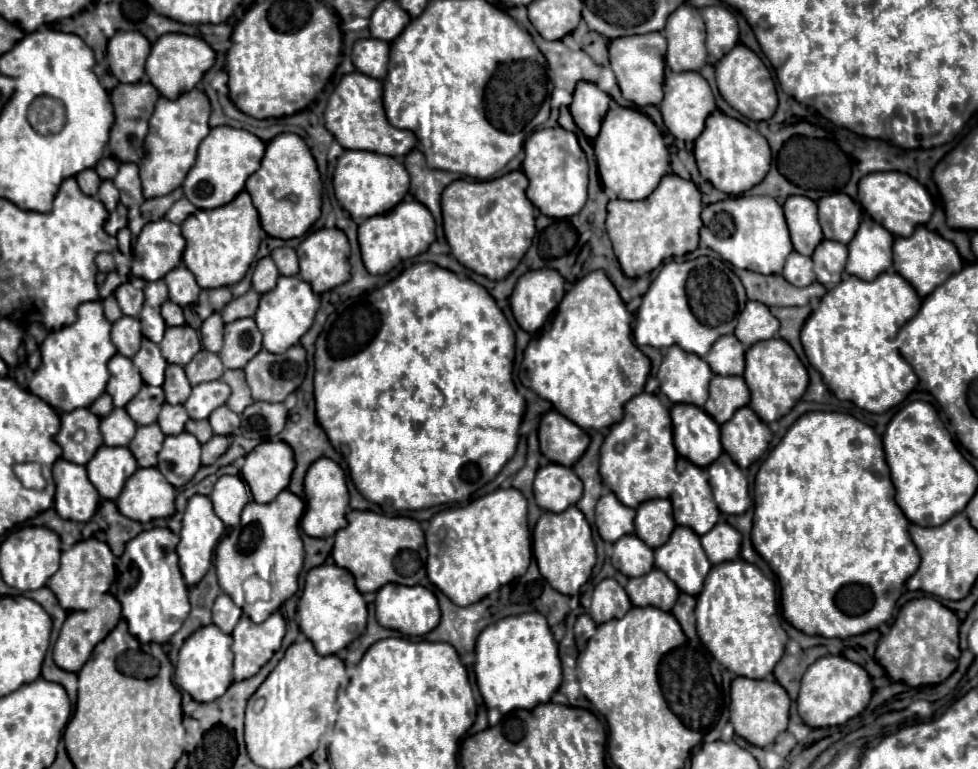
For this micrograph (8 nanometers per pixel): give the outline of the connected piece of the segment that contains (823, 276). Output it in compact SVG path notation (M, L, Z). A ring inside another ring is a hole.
M822 240L812 254L818 282L824 284L826 288L834 288L842 280L846 256L848 256L848 248L842 242Z

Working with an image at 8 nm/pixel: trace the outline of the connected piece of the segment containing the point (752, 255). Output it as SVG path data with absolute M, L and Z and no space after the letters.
M740 196L720 200L702 210L702 222L704 226L700 230L700 240L736 268L754 270L766 276L780 274L788 254L794 250L784 220L784 210L770 196Z

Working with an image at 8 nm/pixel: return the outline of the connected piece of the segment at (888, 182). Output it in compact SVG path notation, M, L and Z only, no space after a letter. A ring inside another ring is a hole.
M874 172L858 182L858 202L876 222L882 222L894 236L910 236L918 224L926 224L934 204L928 190L904 172Z

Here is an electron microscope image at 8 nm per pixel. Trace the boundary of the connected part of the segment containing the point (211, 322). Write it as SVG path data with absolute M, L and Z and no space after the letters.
M214 312L210 318L204 320L200 334L202 334L202 346L210 352L220 352L222 348L222 330L224 330L224 322L220 318L218 312Z

